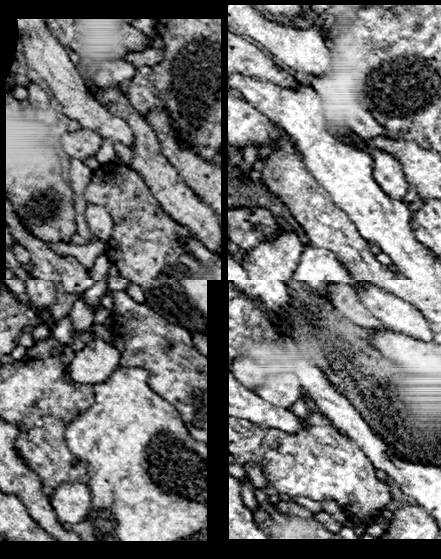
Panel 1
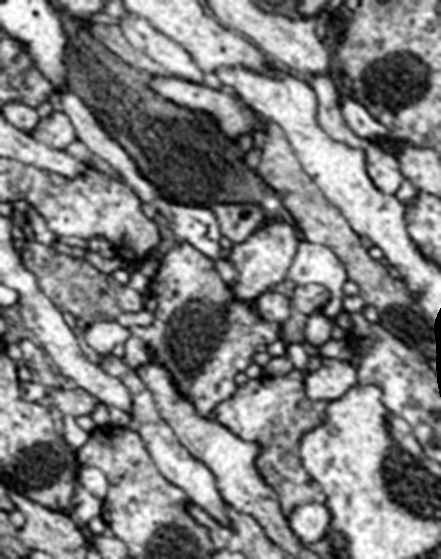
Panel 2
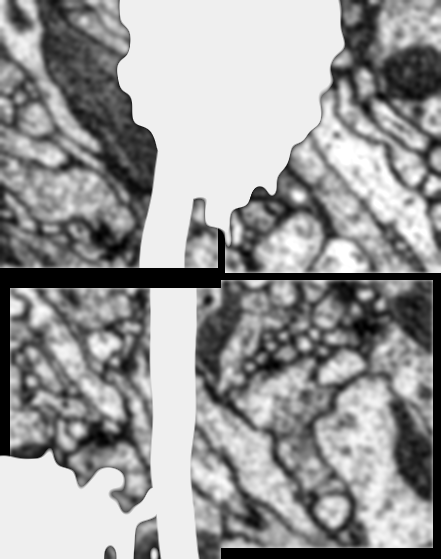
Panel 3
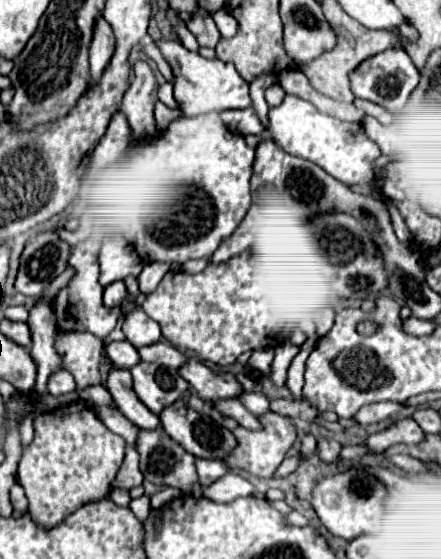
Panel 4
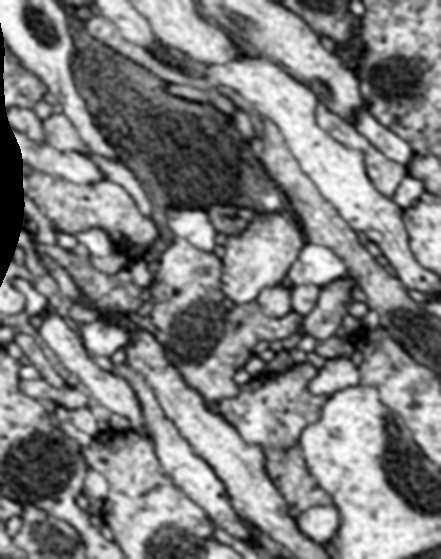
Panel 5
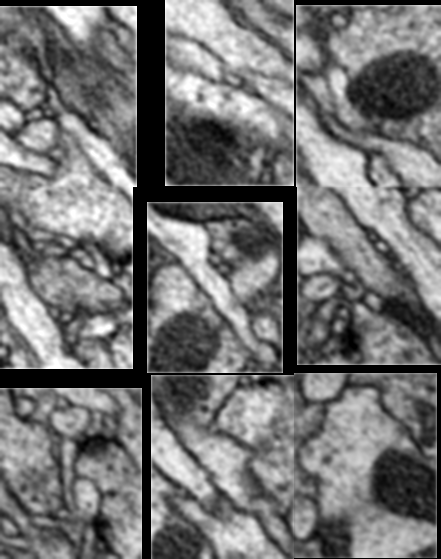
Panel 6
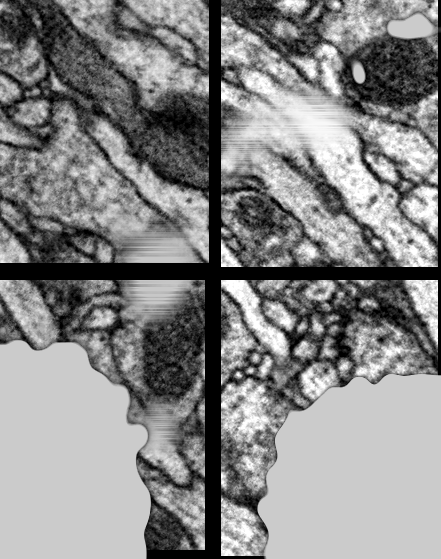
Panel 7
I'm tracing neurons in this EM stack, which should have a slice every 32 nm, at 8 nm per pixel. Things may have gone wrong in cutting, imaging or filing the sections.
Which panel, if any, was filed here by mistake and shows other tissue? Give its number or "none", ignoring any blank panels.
4

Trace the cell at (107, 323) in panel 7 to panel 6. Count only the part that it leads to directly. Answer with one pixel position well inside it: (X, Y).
(99, 326)

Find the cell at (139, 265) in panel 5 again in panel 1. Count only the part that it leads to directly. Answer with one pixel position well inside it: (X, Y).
(144, 23)

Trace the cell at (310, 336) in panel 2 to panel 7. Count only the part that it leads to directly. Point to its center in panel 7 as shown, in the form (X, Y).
(305, 351)

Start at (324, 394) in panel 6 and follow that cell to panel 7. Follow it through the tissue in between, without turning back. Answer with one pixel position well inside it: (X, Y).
(320, 384)

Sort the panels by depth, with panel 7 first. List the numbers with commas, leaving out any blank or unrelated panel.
7, 6, 1, 2, 3, 5

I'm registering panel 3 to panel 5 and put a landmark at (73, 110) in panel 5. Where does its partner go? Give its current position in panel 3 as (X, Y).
(50, 98)

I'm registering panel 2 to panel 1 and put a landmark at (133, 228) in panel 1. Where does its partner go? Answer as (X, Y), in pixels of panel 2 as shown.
(127, 489)

